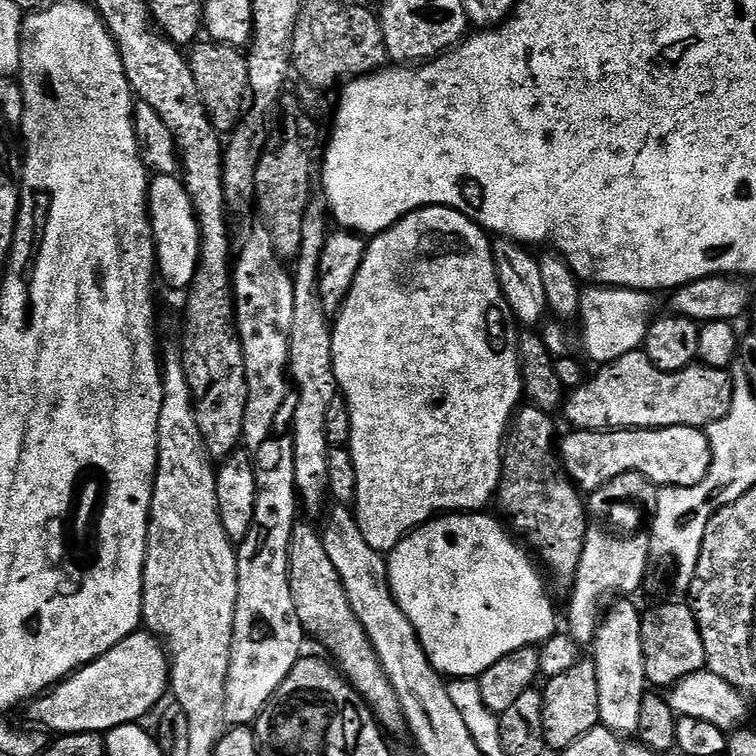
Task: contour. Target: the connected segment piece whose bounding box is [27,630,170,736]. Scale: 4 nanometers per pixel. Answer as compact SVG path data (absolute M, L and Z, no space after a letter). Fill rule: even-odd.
M138 630L93 664L79 668L55 688L31 701L27 711L33 725L52 734L107 734L111 728L143 721L143 716L163 698L164 692L166 696L169 688L170 656L165 645L151 632Z

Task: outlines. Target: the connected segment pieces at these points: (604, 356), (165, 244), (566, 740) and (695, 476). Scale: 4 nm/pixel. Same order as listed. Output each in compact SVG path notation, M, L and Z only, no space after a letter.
M585 287L580 298L580 310L584 320L584 348L589 358L603 366L614 363L620 356L637 351L654 319L654 297L652 292L638 292L631 288Z
M156 176L155 179L149 183L148 186L148 215L152 218L152 236L156 239L156 266L158 269L159 279L164 279L170 287L184 288L187 289L192 283L194 274L198 270L198 262L200 261L200 227L196 221L196 211L192 208L192 199L188 197L188 191L184 189L183 179L177 178L176 176Z
M582 658L566 674L551 677L543 685L544 705L542 706L542 734L544 735L545 749L562 754L582 734L594 730L600 724L600 711L598 710L598 674L596 662L592 658Z
M670 426L669 428L626 428L606 432L569 431L569 436L559 441L558 456L562 467L573 484L584 494L595 494L606 482L618 478L623 472L637 472L651 480L653 485L663 486L668 490L698 486L712 465L712 447L707 431L690 426Z

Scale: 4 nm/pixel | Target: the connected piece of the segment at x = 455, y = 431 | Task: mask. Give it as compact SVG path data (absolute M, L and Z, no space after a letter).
M419 208L417 212L412 212L408 216L404 216L398 221L393 228L388 228L382 233L371 237L368 253L362 262L362 266L358 270L358 278L354 280L354 286L350 290L350 294L346 298L346 302L340 307L338 315L332 324L332 365L334 366L334 374L336 375L336 387L339 395L348 404L350 410L350 438L346 445L349 452L354 458L354 470L358 474L358 494L354 505L354 515L358 526L362 530L362 534L366 538L366 542L370 542L370 546L374 546L374 550L378 550L381 554L387 554L393 548L398 546L398 542L404 539L408 533L419 528L421 524L427 524L429 520L441 514L459 514L461 512L479 512L487 509L487 504L493 503L494 497L497 495L500 486L500 474L504 470L504 458L506 455L506 437L510 432L510 425L513 423L514 417L521 407L522 401L525 399L524 390L524 368L520 365L520 338L521 329L518 327L518 321L512 314L512 308L508 304L508 299L504 297L504 291L500 285L500 275L496 269L496 253L494 244L489 233L485 232L479 224L475 224L473 220L466 214L462 214L453 208Z

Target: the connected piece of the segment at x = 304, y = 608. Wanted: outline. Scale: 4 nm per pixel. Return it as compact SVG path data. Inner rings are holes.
M304 522L297 523L292 531L290 574L298 618L305 633L311 639L313 636L332 654L331 659L338 665L344 679L364 700L385 733L400 731L403 733L406 725L398 694L390 678L386 678L386 670L382 670L382 662L362 622L358 622L358 614L354 614L350 606L350 598L346 598L342 578L338 578L338 570L334 570L334 562L330 562L330 554L326 554L323 535L317 529L315 532Z

